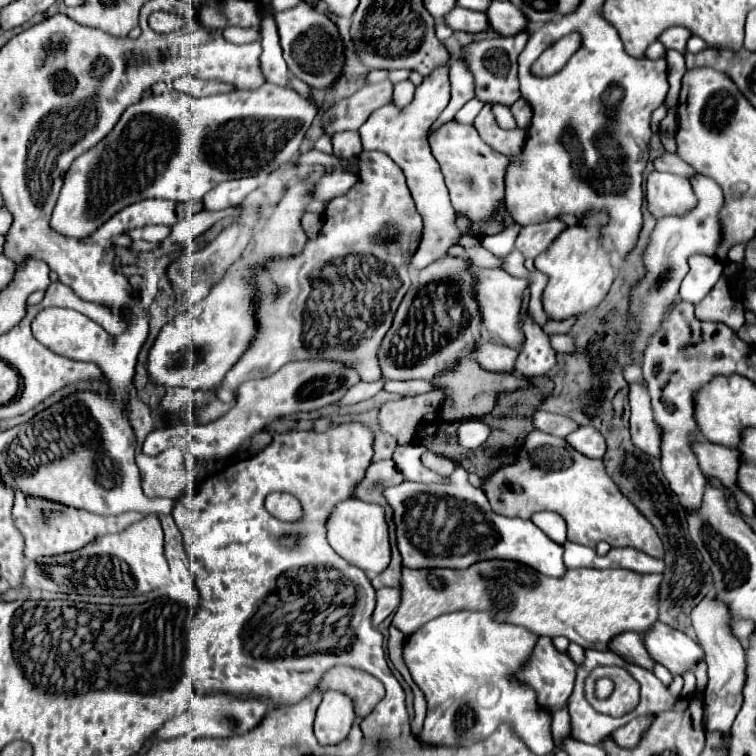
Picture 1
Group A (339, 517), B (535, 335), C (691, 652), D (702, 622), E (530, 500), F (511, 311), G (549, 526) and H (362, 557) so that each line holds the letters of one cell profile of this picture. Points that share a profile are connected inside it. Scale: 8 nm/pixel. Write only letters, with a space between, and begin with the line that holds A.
A H
B
C
D
E
F
G

